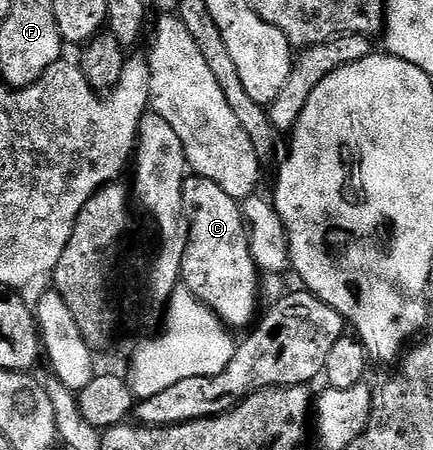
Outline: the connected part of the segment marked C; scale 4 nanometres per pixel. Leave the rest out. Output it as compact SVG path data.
M195 174L187 178L182 200L186 218L190 221L190 236L182 258L181 282L227 328L249 328L259 314L260 272L254 263L250 230L246 227L239 200L228 197L228 193L224 193L216 181L208 181Z

